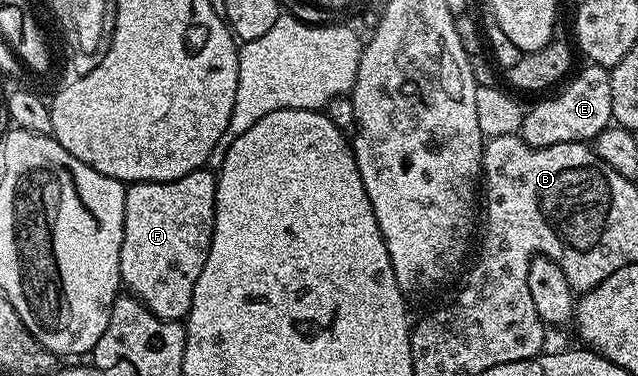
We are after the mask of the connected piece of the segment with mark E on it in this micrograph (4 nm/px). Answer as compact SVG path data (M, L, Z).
M586 64L584 68L585 70L577 78L574 76L564 88L557 91L562 93L554 92L549 95L554 97L546 96L541 99L546 101L533 106L530 104L526 108L519 135L532 149L542 149L551 147L555 143L571 143L572 141L589 143L604 129L609 128L613 121L610 70L603 68L602 65L591 64Z

